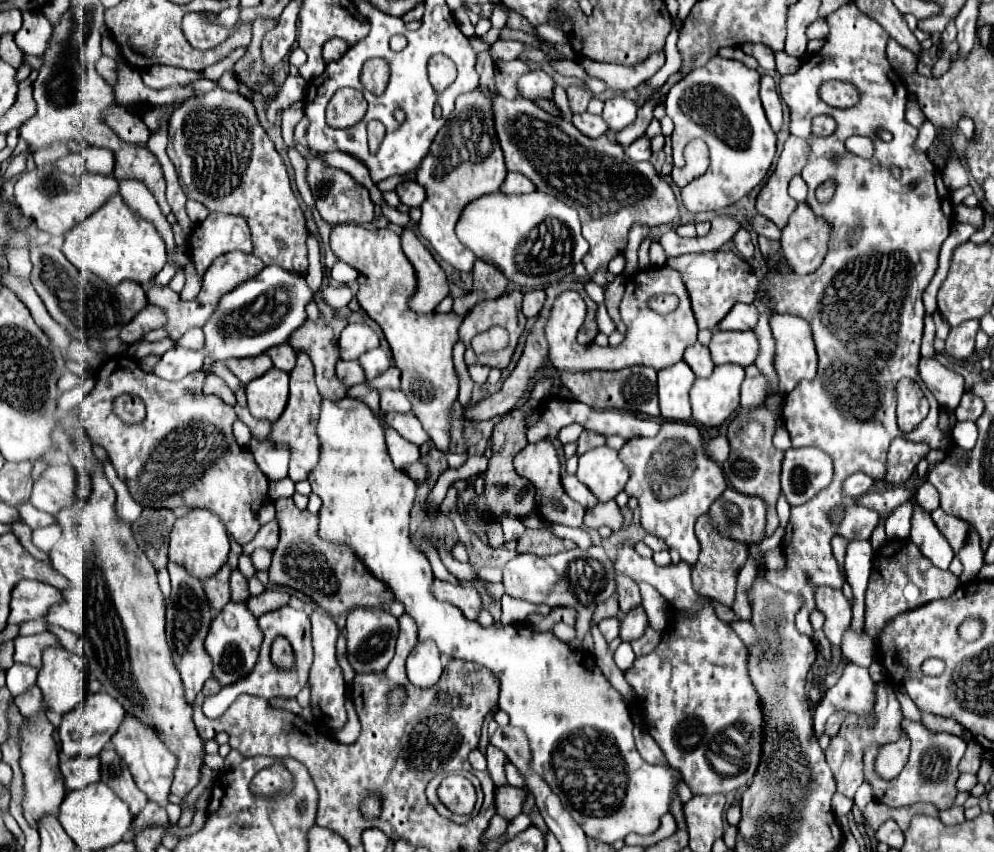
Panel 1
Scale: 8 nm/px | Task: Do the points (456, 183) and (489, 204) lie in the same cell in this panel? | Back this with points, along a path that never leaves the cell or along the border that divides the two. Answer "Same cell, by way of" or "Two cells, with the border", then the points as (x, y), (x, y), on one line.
Two cells, with the border (476, 259), (475, 254), (457, 238), (455, 226), (459, 221), (463, 208), (469, 202), (485, 194), (500, 191)

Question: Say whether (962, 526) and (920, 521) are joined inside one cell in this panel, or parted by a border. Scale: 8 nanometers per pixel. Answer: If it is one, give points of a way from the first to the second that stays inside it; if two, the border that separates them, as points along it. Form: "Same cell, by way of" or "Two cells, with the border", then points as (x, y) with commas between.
Two cells, with the border (930, 511), (931, 518), (937, 525), (939, 532), (945, 536), (946, 541), (949, 542), (951, 548), (956, 553)

